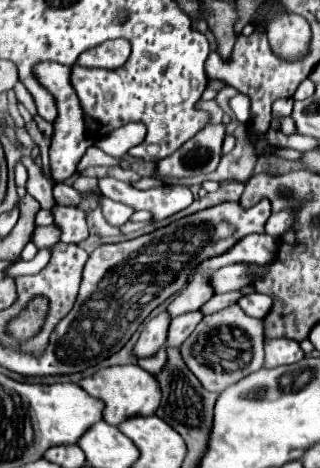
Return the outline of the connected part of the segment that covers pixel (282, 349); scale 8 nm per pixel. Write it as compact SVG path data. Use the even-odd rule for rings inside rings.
M268 339L264 343L264 351L266 351L266 359L264 359L266 369L298 363L304 357L300 343L290 341L290 339Z

